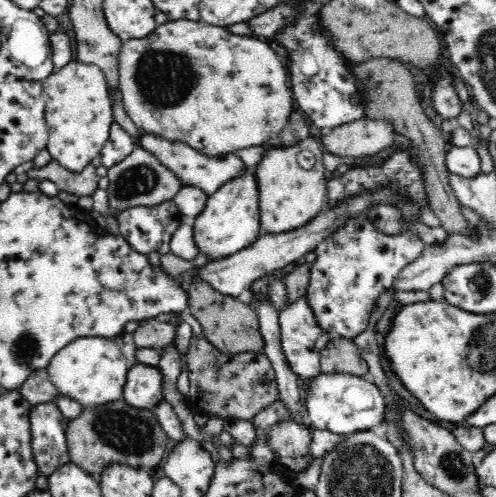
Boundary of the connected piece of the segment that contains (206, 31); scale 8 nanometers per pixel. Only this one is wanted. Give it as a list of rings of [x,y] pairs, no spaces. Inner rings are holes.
[[[188,19],[167,21],[145,38],[124,41],[119,54],[119,86],[124,110],[138,129],[184,142],[206,156],[264,144],[288,124],[294,111],[282,58],[266,42],[248,35],[238,36],[227,27]]]

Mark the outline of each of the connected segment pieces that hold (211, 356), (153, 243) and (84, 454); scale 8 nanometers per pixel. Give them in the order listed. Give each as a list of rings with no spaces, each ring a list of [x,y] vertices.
[[[192,336],[184,370],[188,373],[190,384],[186,396],[189,405],[198,412],[219,416],[227,421],[251,421],[256,414],[279,400],[276,373],[263,351],[224,354],[207,341]]]
[[[173,199],[153,207],[140,205],[128,208],[128,210],[120,210],[120,212],[116,212],[116,217],[119,223],[119,233],[142,255],[148,255],[154,251],[162,254],[170,252],[169,242],[172,234],[178,230],[180,222],[183,221],[183,216]]]
[[[124,399],[82,410],[76,420],[68,422],[65,437],[71,462],[95,477],[111,464],[126,464],[155,472],[169,442],[169,436],[160,427],[153,410],[133,408]]]

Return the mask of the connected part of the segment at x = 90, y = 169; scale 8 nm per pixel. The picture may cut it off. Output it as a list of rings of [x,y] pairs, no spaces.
[[[56,160],[50,161],[46,166],[30,169],[25,178],[48,180],[55,183],[59,190],[80,197],[90,196],[96,189],[99,189],[100,179],[96,173],[96,167],[91,164],[85,166],[80,172],[72,172],[62,167]]]

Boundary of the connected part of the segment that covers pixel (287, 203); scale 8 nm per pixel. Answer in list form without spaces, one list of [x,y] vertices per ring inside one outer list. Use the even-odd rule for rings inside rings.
[[[311,135],[294,146],[282,150],[266,150],[263,159],[253,169],[258,184],[261,228],[265,234],[302,228],[327,206],[327,179],[324,175],[321,147],[322,143],[318,137]],[[302,150],[310,150],[315,156],[315,164],[310,170],[302,168],[298,163],[298,154]]]

